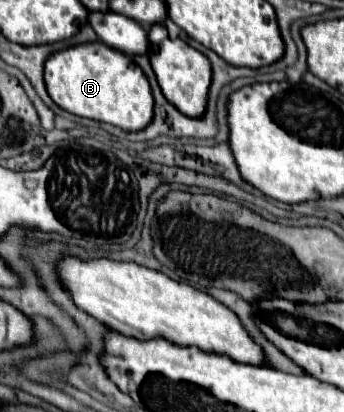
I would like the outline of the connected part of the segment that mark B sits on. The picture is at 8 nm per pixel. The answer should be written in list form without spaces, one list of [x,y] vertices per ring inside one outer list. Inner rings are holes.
[[[101,41],[53,53],[45,65],[45,81],[51,99],[73,115],[113,123],[125,131],[141,131],[153,119],[155,101],[143,69],[133,61],[133,57],[109,49]]]

